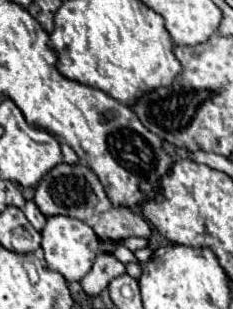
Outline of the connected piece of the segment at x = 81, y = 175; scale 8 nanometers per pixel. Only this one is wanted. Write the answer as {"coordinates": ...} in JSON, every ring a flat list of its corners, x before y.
{"coordinates":[[62,162,62,164,54,166,54,170,50,170,36,186,34,202,42,210,44,216,64,214,64,216,72,216,72,218,86,222,88,226,92,226,92,230,96,232,96,236,100,240,108,240,108,238,110,240,124,240,128,236,140,236,140,238,150,236,148,222,142,216,134,214,126,206,114,206,108,200,98,176,86,164,70,166,70,164]]}

